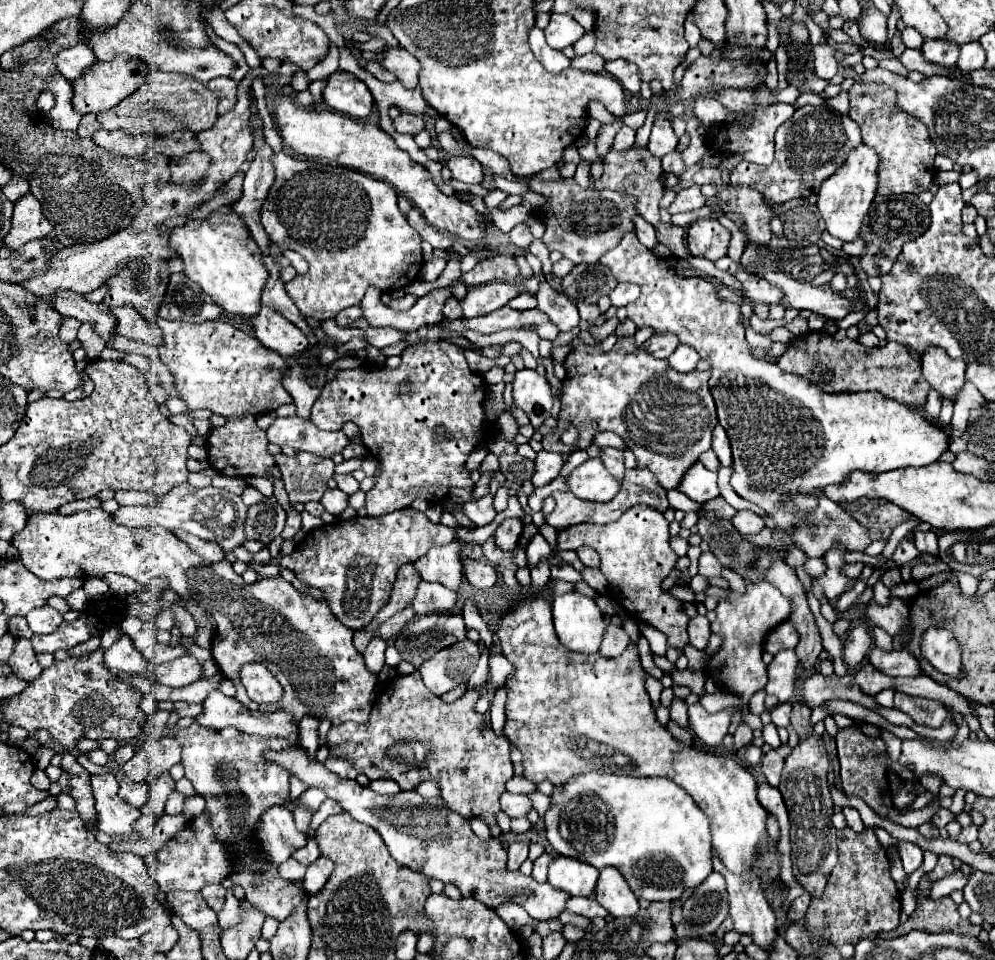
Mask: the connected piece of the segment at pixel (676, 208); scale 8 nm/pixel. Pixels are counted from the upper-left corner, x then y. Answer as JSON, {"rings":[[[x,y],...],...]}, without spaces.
{"rings":[[[692,186],[692,188],[684,188],[678,192],[676,200],[670,204],[668,212],[670,214],[676,214],[676,212],[690,212],[690,210],[696,210],[696,208],[702,208],[706,206],[706,198],[704,194],[700,192],[698,186]]]}

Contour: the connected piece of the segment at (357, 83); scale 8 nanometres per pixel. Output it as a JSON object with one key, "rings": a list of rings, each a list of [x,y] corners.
{"rings":[[[340,72],[330,76],[322,96],[330,108],[342,112],[344,116],[368,118],[372,114],[374,98],[368,86],[350,72]]]}

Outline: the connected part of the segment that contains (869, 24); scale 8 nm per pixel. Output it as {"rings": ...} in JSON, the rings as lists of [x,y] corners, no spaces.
{"rings":[[[868,4],[868,16],[866,20],[860,24],[860,34],[872,42],[884,44],[886,36],[888,36],[888,28],[886,28],[886,16],[882,12],[878,12],[874,8],[874,4]]]}

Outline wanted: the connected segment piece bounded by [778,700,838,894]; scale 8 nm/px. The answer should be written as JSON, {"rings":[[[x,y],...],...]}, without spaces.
{"rings":[[[802,702],[792,704],[792,726],[800,736],[800,744],[786,758],[782,770],[782,782],[778,790],[782,792],[784,804],[790,814],[790,844],[792,844],[792,864],[796,880],[810,892],[818,894],[826,884],[826,878],[834,864],[838,862],[836,852],[836,828],[830,818],[834,814],[834,806],[830,802],[828,792],[828,756],[824,750],[824,742],[810,728],[810,708],[802,706]]]}

